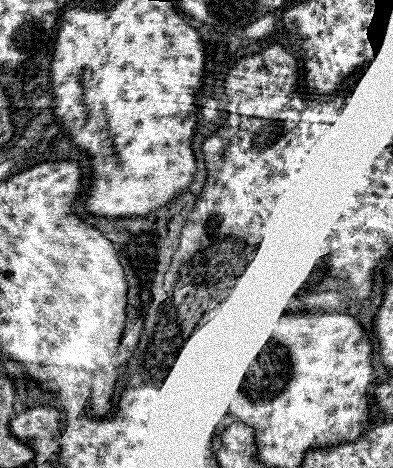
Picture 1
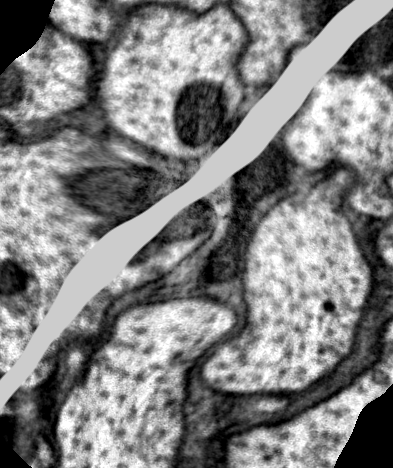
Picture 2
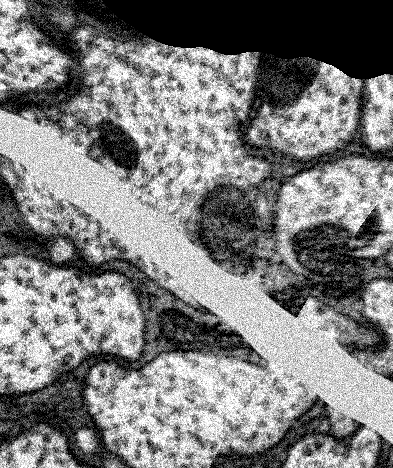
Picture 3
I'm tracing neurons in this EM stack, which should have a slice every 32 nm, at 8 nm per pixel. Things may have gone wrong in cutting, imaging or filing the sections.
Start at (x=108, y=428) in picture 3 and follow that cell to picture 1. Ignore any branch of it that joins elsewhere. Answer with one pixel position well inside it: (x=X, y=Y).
(x=43, y=276)

